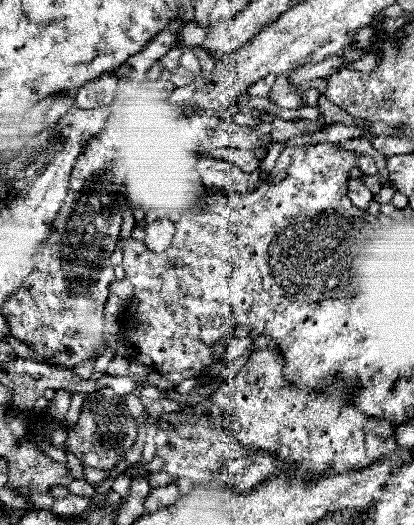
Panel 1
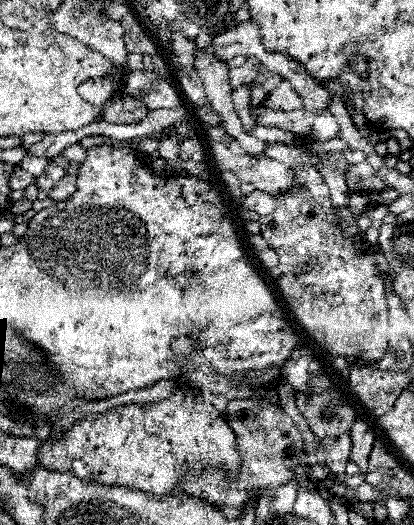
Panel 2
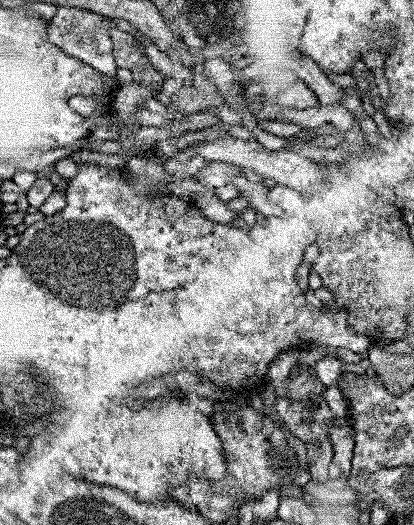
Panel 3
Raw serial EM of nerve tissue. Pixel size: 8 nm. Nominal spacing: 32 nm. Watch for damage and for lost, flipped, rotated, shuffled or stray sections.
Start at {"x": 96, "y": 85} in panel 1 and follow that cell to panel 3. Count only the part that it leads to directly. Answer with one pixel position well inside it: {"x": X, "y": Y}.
{"x": 299, "y": 97}

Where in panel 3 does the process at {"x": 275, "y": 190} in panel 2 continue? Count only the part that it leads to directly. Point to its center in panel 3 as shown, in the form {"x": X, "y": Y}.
{"x": 283, "y": 167}

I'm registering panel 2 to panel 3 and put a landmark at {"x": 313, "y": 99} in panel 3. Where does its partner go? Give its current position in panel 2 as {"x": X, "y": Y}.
{"x": 298, "y": 101}

